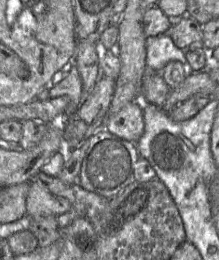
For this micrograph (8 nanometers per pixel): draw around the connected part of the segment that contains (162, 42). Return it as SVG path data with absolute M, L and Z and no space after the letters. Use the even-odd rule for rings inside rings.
M168 33L147 38L146 64L148 71L161 72L170 61L184 64L186 75L189 76L190 64L184 50L178 48Z

